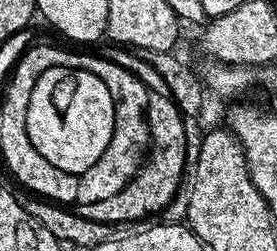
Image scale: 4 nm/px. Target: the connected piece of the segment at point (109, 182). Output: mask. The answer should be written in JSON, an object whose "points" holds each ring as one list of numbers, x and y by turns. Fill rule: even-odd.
{"points":[[98,54,98,77,104,86,108,86,108,94,112,94,114,103,114,129,108,142,108,150,96,158,96,162,82,175,77,177,78,204,88,202,104,202,104,198,112,198,112,194,120,194,128,182,134,180,150,151,150,127,146,111,151,91,135,73,117,65,116,62]]}

